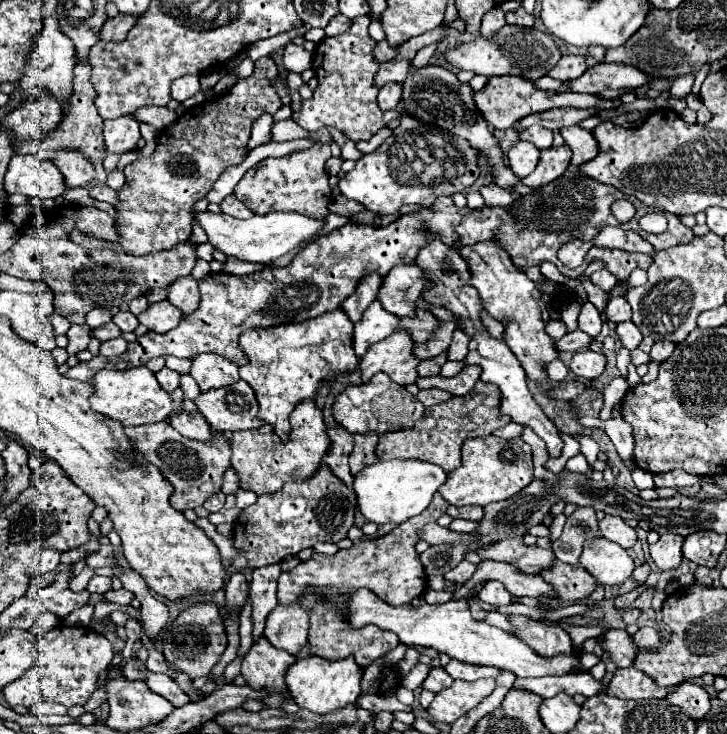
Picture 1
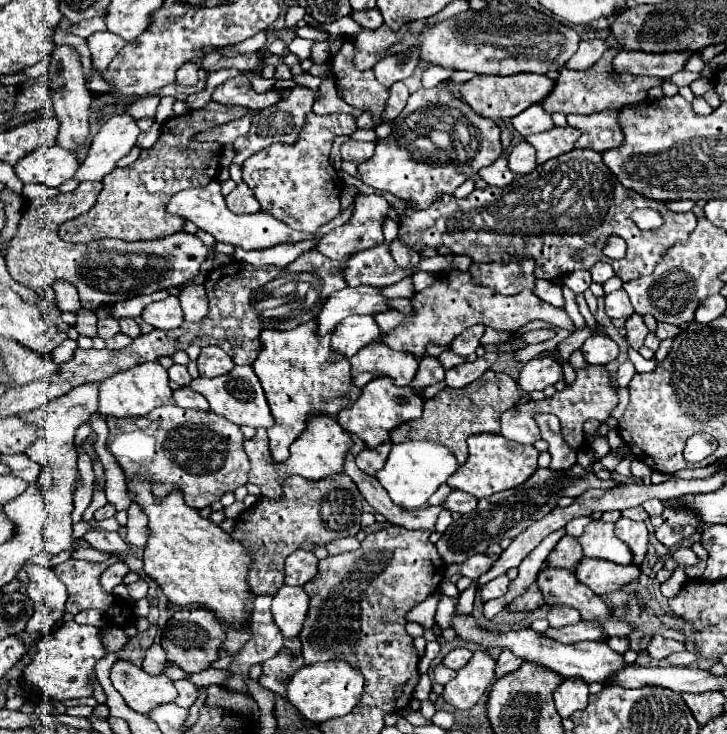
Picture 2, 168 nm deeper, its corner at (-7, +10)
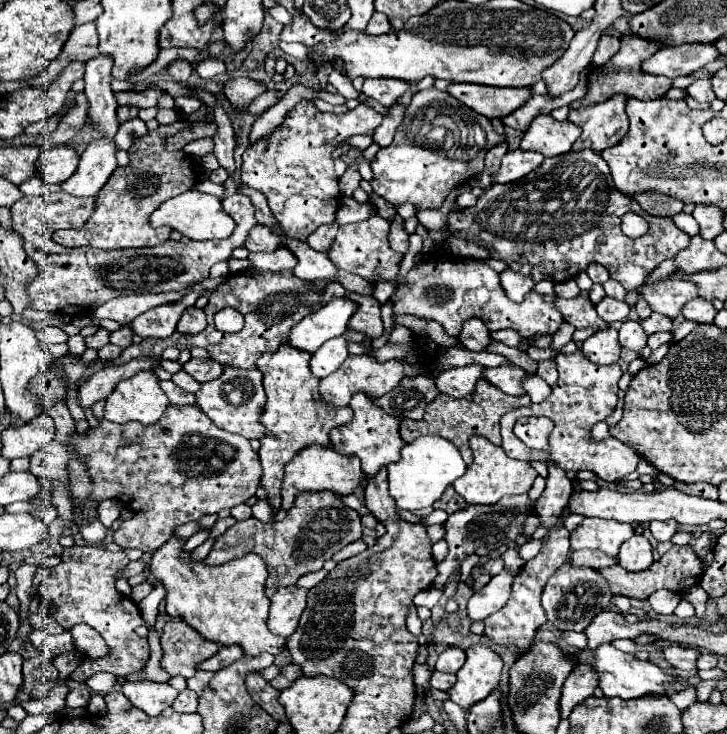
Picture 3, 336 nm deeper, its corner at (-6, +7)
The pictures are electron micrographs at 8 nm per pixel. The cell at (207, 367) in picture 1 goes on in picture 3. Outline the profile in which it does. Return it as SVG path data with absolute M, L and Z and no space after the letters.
M189 359L183 369L195 377L199 383L203 381L211 381L211 379L217 379L221 373L223 373L223 365L213 361L213 359Z

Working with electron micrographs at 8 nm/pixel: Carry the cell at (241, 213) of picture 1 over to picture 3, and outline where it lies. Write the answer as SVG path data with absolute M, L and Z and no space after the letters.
M65 191L47 193L41 197L21 197L13 207L13 231L23 239L27 257L37 265L37 275L29 281L29 297L33 307L39 311L51 311L67 317L87 317L99 305L135 293L165 293L181 291L209 277L209 269L231 257L235 247L241 247L247 239L249 229L257 225L255 207L243 193L233 193L223 199L223 209L237 223L233 235L221 241L165 241L155 247L143 249L67 249L57 245L51 235L57 229L81 227L95 211L93 197L73 197Z

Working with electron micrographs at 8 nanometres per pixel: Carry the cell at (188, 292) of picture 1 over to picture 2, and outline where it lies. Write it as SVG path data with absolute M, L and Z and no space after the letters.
M190 284L180 292L180 304L186 322L200 322L208 314L208 298L204 286Z

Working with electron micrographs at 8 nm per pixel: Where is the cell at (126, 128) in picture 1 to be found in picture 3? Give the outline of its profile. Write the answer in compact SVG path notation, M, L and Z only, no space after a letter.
M99 137L87 145L81 155L77 171L61 183L61 187L75 197L95 197L117 169L117 145L109 137Z

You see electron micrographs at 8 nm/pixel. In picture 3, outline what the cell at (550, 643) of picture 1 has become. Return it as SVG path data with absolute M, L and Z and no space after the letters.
M569 563L561 565L555 575L547 581L545 589L543 589L543 609L547 613L547 619L557 627L557 629L569 629L569 631L583 631L589 621L603 609L607 609L607 605L611 603L611 589L607 585L607 581L589 567L573 567Z

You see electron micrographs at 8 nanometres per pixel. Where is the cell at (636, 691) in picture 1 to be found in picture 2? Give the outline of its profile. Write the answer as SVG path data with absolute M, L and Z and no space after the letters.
M680 652L680 654L672 654L672 658L668 658L668 664L676 664L676 666L690 666L698 660L700 656L696 652Z

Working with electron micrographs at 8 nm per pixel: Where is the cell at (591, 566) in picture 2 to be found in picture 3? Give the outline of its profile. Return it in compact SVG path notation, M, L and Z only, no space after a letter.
M673 545L665 557L655 561L649 569L629 573L621 569L621 565L611 565L605 569L599 569L599 573L609 581L609 587L613 589L613 595L627 595L627 597L637 597L637 599L647 599L653 591L657 589L671 589L671 591L685 591L687 587L695 585L703 573L703 563L697 559L697 555L691 551L689 545L677 547Z

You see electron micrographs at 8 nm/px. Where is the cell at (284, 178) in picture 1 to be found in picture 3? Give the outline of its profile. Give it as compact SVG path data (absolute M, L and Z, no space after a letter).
M301 101L293 111L289 111L285 123L273 135L259 139L251 149L247 149L243 153L241 183L261 191L267 197L281 231L255 226L249 231L245 247L249 251L273 251L281 247L279 233L305 241L307 235L319 225L333 223L341 193L337 187L331 153L337 143L349 139L355 133L373 135L381 119L383 117L369 105L357 105L343 115L335 115L317 111L311 101Z

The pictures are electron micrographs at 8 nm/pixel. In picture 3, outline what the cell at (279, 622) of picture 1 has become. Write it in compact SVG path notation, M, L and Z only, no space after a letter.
M297 585L277 589L277 593L271 597L271 611L267 619L269 631L279 637L291 637L305 609L305 601L307 591Z

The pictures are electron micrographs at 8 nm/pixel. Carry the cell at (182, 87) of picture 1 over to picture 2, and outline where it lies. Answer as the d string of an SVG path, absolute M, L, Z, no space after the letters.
M186 62L176 70L176 82L182 86L194 86L198 82L198 66L194 62Z

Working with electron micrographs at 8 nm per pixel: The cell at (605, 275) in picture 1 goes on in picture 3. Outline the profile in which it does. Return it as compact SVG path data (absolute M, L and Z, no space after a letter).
M591 263L591 265L587 267L587 275L591 277L591 281L593 281L593 283L601 283L601 285L609 279L607 269L605 269L603 265L599 265L599 263Z

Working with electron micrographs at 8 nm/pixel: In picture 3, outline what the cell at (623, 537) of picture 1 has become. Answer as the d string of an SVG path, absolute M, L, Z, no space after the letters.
M635 533L629 541L621 545L619 565L627 571L643 571L653 563L651 543L643 533Z

